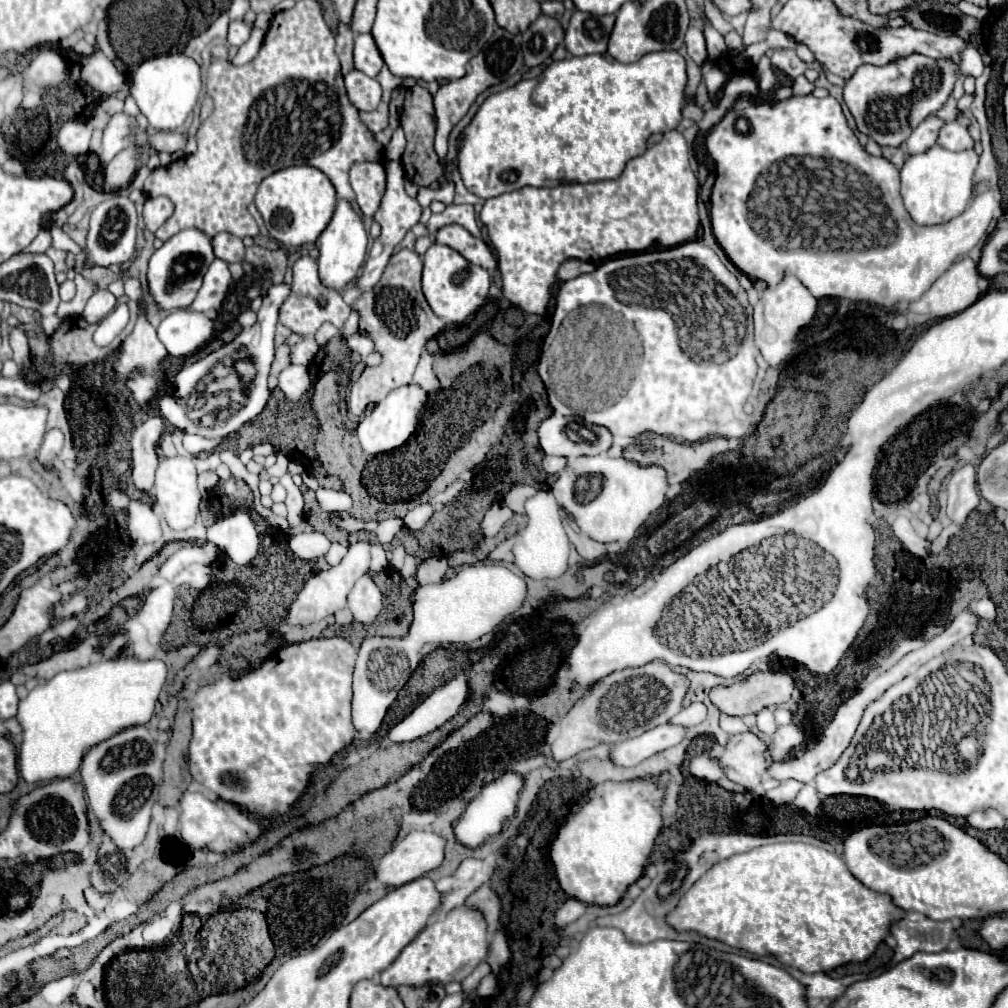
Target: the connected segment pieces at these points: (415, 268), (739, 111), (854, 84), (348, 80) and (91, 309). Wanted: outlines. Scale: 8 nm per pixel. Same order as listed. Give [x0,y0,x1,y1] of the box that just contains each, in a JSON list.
[[348,248,444,416],[706,94,1002,308],[844,37,985,146],[344,70,382,112],[82,290,116,322]]

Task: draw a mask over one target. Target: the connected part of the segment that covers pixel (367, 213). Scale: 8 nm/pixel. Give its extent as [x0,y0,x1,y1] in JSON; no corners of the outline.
[350,162,386,218]

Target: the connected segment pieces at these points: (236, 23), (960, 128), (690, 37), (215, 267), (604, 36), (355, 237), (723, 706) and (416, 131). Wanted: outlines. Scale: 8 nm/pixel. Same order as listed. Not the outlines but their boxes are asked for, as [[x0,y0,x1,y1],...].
[[228,20,254,46],[938,112,974,150],[684,28,706,64],[188,258,232,312],[564,10,614,56],[318,200,368,290],[710,670,794,716],[402,86,446,186]]

